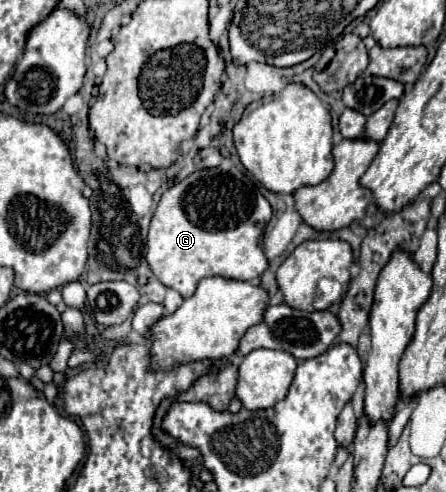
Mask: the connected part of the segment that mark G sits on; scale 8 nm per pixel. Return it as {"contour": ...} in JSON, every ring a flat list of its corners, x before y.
{"contour":[[225,158,219,166,197,170,183,182,163,192,149,224,147,262,153,274,165,286,177,290,183,298,189,298,195,292,197,282,205,276,221,276,229,280,249,282,253,278,259,278,267,270,267,258,263,254,263,248,259,246,261,242,259,238,263,236,263,230,269,220,271,220,269,202,263,198,253,180,239,172,229,158]]}

